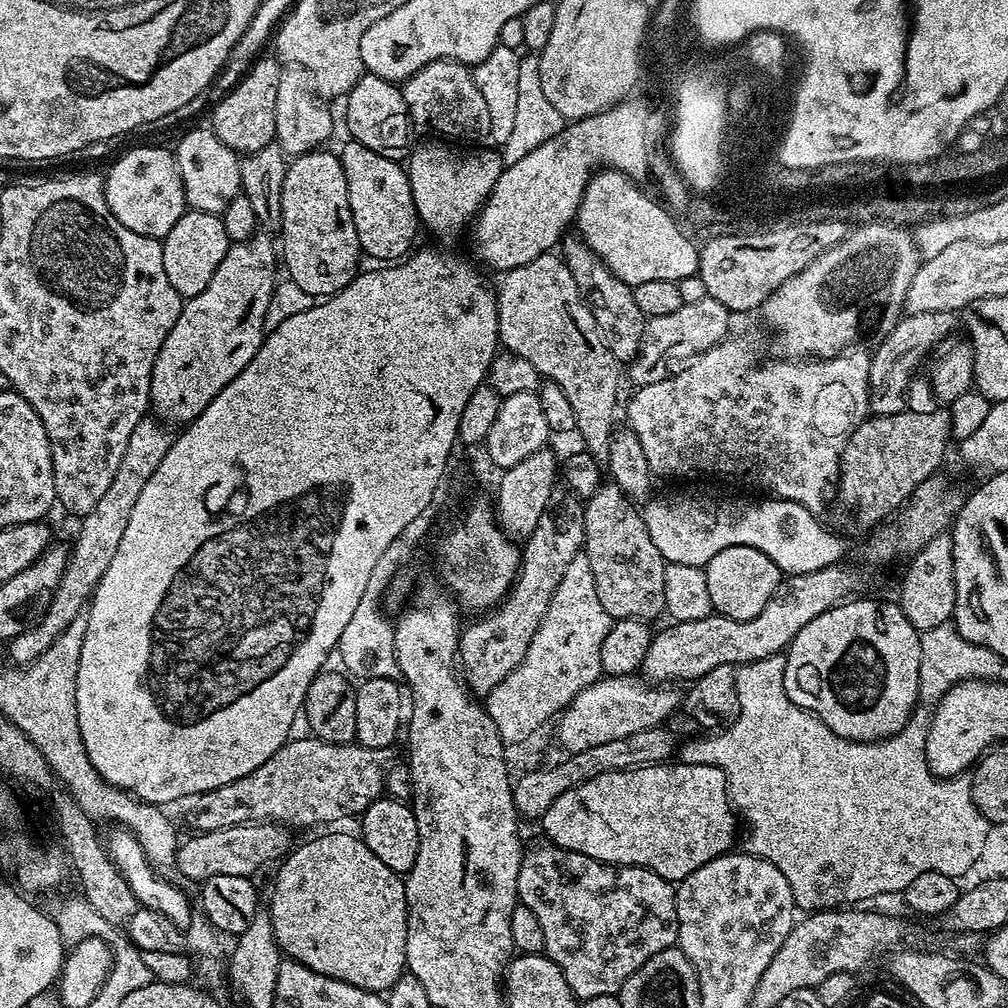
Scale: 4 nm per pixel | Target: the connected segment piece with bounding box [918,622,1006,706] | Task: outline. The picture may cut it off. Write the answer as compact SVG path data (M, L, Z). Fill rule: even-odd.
M955 623L933 626L930 630L920 633L920 642L922 655L918 678L920 687L918 700L921 705L934 706L961 680L1000 680L1003 677L1006 661L986 646L966 642L966 638L958 634Z

